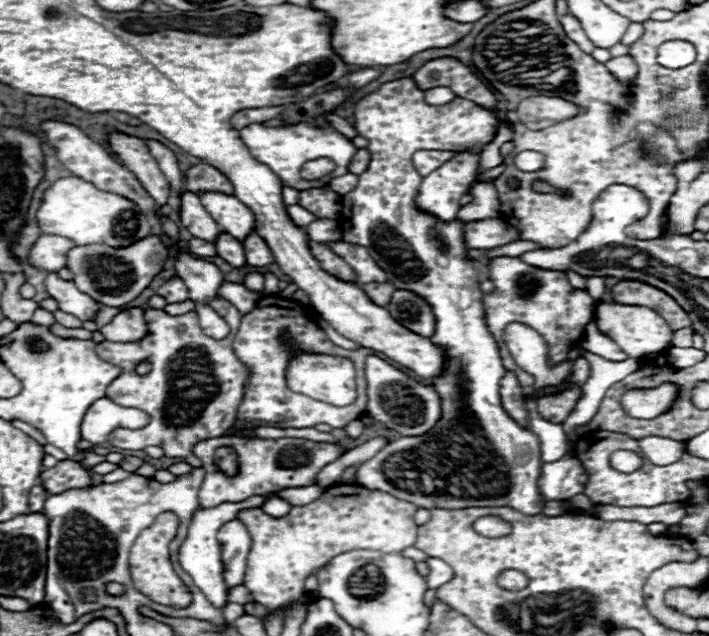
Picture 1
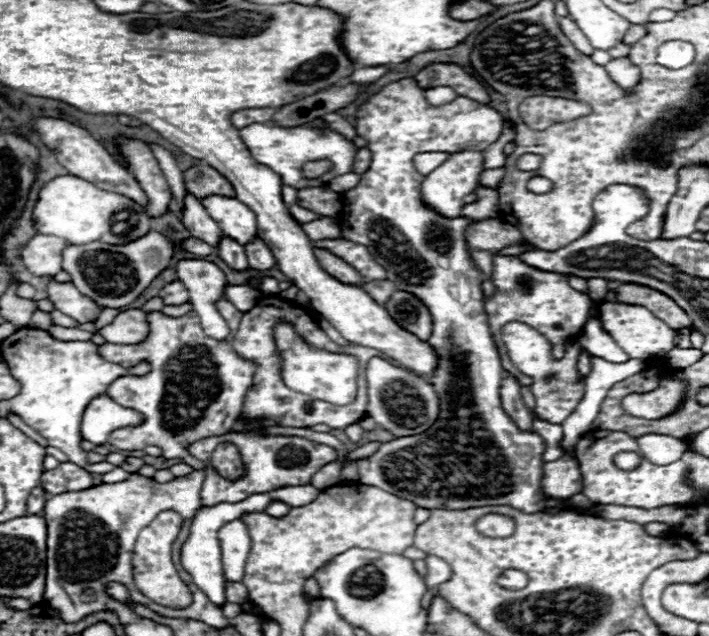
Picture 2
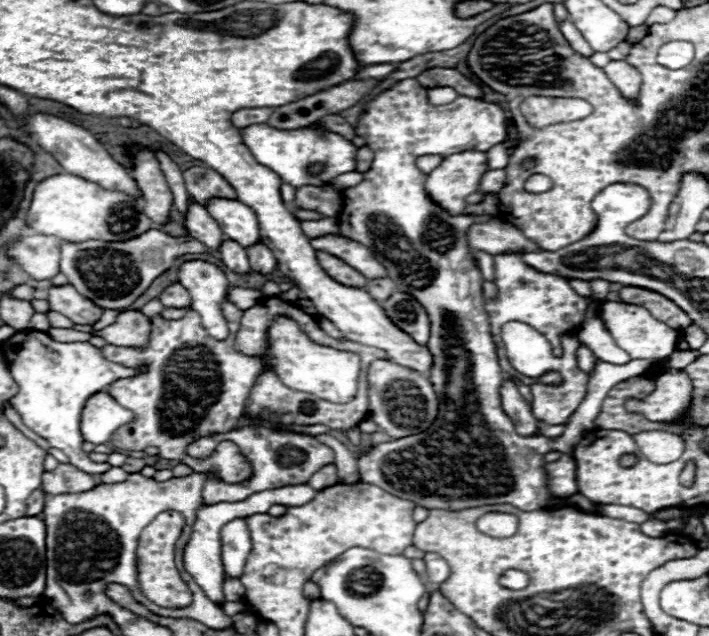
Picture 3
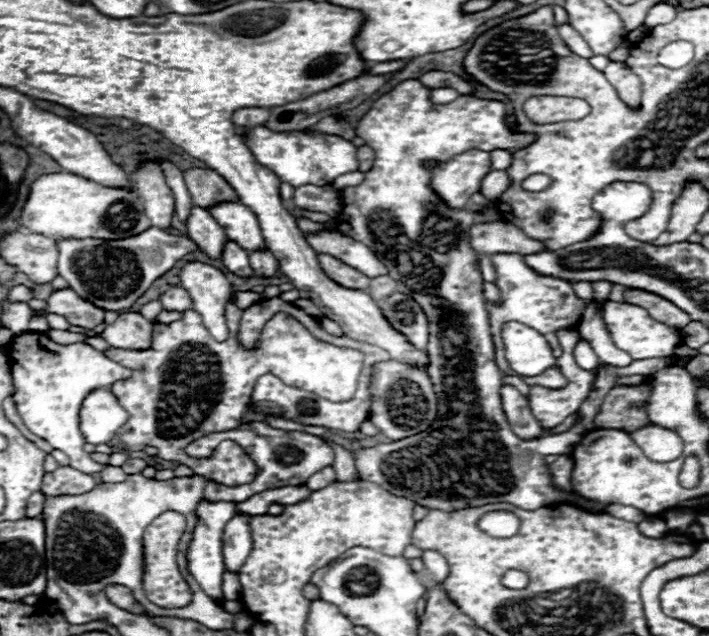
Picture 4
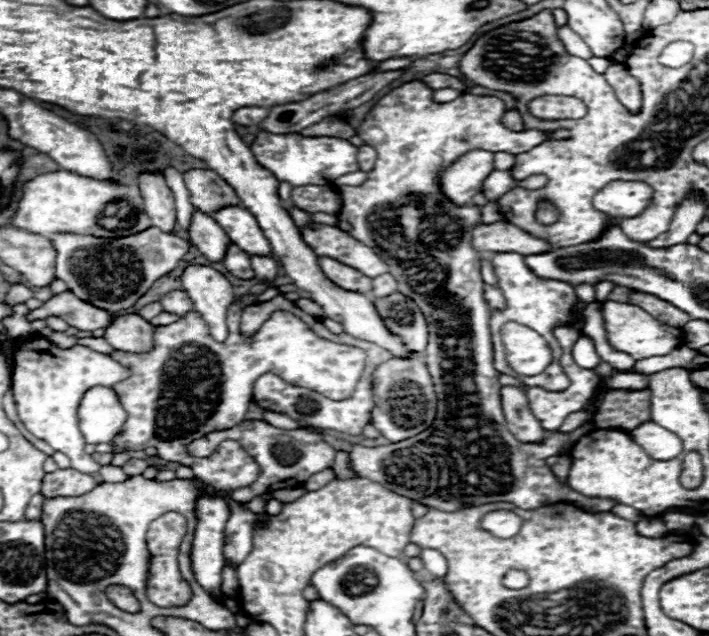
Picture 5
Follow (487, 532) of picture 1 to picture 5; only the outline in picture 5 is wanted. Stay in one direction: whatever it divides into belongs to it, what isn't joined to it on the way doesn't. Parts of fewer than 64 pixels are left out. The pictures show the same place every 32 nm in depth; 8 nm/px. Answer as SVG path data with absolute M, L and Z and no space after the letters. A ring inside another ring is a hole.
M494 510L490 512L488 516L484 516L482 520L482 526L492 532L494 536L500 536L500 538L512 538L520 532L520 526L522 526L522 518L516 516L514 512L510 510Z

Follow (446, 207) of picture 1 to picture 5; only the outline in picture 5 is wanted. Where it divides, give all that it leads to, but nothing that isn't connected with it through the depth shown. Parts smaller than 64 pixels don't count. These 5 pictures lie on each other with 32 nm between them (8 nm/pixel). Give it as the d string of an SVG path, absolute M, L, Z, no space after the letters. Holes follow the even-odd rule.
M476 150L456 160L456 164L442 174L440 186L450 200L466 204L474 194L482 192L482 184L490 172L494 172L494 154Z

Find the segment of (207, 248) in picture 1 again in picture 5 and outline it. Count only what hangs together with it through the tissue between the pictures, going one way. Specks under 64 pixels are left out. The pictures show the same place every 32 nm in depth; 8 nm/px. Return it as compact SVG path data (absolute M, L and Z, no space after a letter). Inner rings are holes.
M154 226L124 238L54 234L50 242L56 250L56 278L64 280L76 298L106 312L120 312L134 306L158 278L178 266L190 248L188 240L164 234Z

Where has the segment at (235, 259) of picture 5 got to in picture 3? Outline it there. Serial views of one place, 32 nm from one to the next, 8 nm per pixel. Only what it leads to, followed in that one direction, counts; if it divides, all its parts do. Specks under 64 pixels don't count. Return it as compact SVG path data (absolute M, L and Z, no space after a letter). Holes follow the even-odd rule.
M226 240L220 248L220 258L222 262L236 274L248 274L250 272L250 264L248 264L248 256L246 256L246 250L232 242L232 240Z

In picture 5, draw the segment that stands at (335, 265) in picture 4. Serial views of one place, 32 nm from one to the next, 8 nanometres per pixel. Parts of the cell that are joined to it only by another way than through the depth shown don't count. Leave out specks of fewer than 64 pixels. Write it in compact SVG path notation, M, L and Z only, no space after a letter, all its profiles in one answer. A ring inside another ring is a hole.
M318 258L318 264L320 264L324 276L330 282L334 282L336 286L350 290L350 292L360 292L360 294L372 292L372 278L356 272L354 268L348 268L332 258Z

